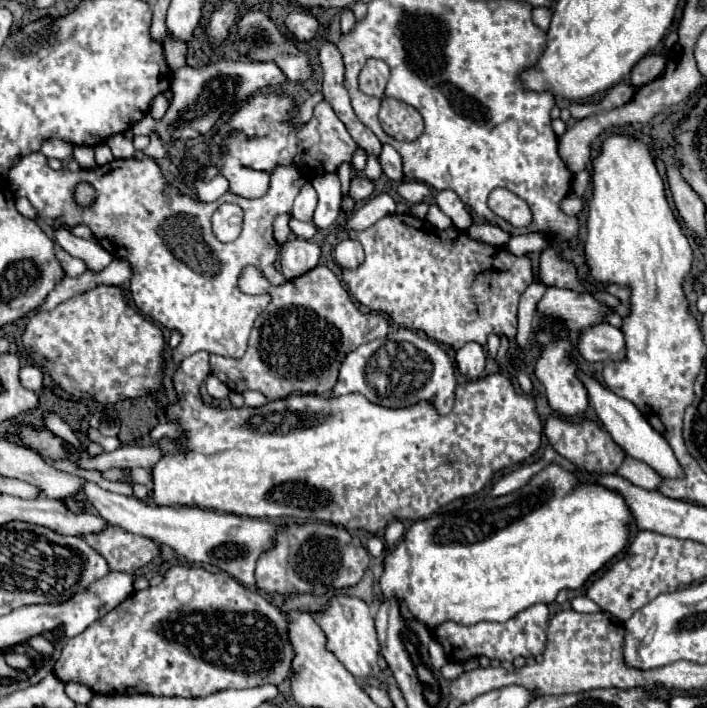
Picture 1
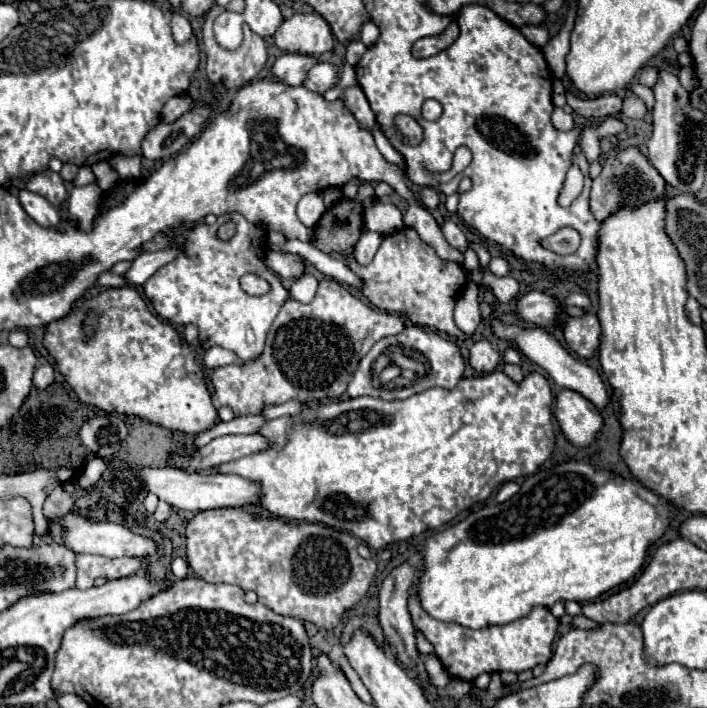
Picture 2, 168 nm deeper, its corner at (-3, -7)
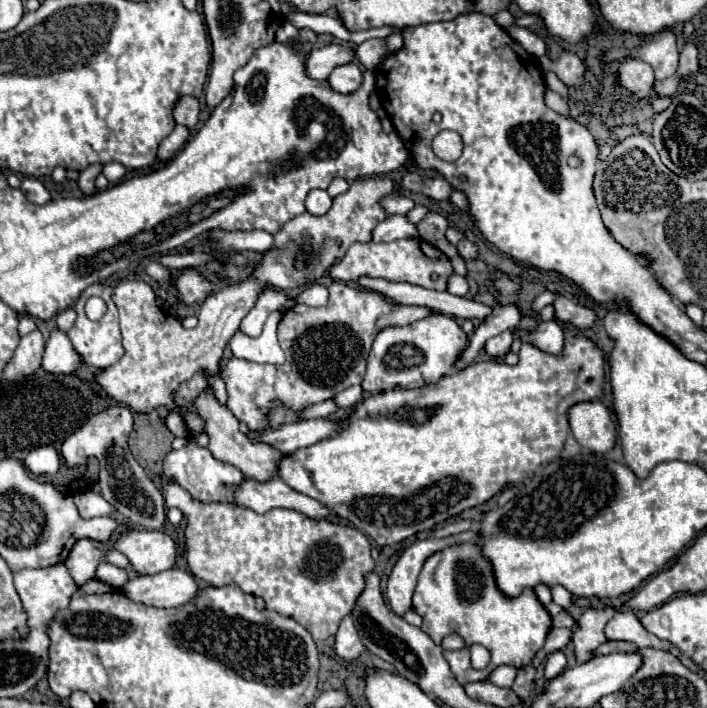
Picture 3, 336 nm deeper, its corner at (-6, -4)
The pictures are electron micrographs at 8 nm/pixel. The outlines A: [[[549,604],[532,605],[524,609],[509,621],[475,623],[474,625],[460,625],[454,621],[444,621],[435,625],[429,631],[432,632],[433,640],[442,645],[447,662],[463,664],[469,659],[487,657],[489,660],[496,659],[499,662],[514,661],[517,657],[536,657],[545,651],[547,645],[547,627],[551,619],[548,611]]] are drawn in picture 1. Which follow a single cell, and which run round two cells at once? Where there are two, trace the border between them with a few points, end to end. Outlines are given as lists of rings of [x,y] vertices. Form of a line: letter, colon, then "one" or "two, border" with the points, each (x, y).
A: one

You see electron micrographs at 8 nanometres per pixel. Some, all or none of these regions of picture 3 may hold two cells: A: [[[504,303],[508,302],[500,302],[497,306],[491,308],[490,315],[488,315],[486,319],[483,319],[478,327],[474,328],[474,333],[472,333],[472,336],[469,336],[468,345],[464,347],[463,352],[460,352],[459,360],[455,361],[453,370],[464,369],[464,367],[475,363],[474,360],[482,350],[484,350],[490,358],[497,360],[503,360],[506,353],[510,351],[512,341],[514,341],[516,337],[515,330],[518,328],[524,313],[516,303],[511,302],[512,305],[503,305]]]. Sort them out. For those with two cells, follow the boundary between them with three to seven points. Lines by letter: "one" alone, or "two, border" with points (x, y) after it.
A: two, border (514, 330), (506, 328), (495, 334), (484, 344), (484, 349)

